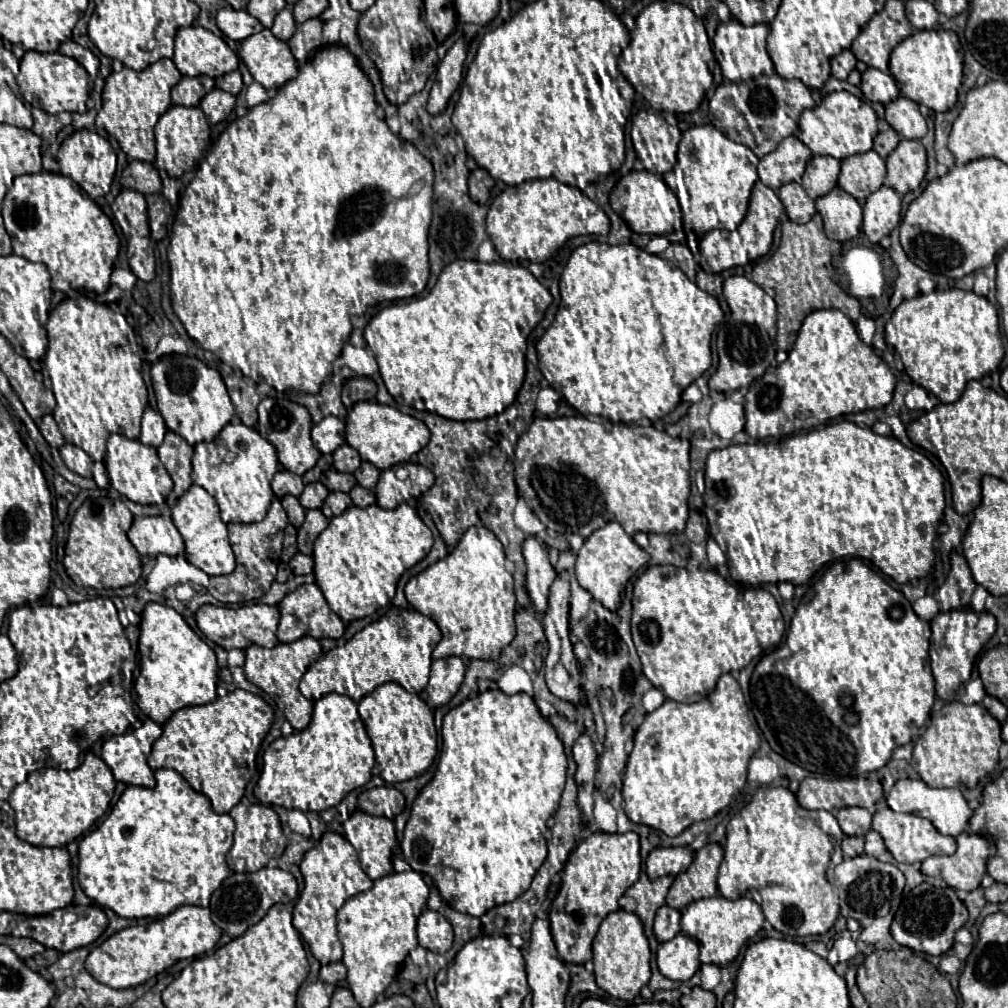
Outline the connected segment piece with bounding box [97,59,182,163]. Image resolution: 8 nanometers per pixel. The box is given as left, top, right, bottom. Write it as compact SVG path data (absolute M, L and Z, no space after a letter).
M160 59L142 71L134 71L130 67L122 67L118 73L112 73L106 79L102 91L102 109L97 114L97 121L102 121L104 129L120 143L120 149L138 161L154 161L156 145L154 145L154 125L160 115L172 105L170 89L182 79L180 71L172 63L172 59Z

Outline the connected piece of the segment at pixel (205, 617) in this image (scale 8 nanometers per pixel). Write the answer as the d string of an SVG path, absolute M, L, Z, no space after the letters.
M254 603L254 605L244 605L238 609L232 607L216 607L216 605L202 605L196 611L196 623L198 629L216 645L224 649L246 649L250 645L260 645L260 647L274 647L278 643L276 639L276 629L280 621L280 611L278 607L270 607L264 603Z

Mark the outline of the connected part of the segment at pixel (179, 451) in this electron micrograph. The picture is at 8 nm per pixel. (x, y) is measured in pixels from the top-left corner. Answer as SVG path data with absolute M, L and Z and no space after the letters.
M168 431L163 443L157 448L157 453L160 461L166 465L166 471L172 475L172 481L174 481L172 495L166 501L168 505L174 505L174 501L192 485L190 459L192 459L194 447L188 445L180 435Z

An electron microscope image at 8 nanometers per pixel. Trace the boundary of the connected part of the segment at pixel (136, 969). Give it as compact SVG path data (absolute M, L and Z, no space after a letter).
M182 905L158 921L118 931L88 955L86 969L96 981L112 989L136 987L152 979L154 973L162 973L166 967L174 965L180 959L198 957L212 951L220 935L222 931L212 923L208 909L196 905Z

